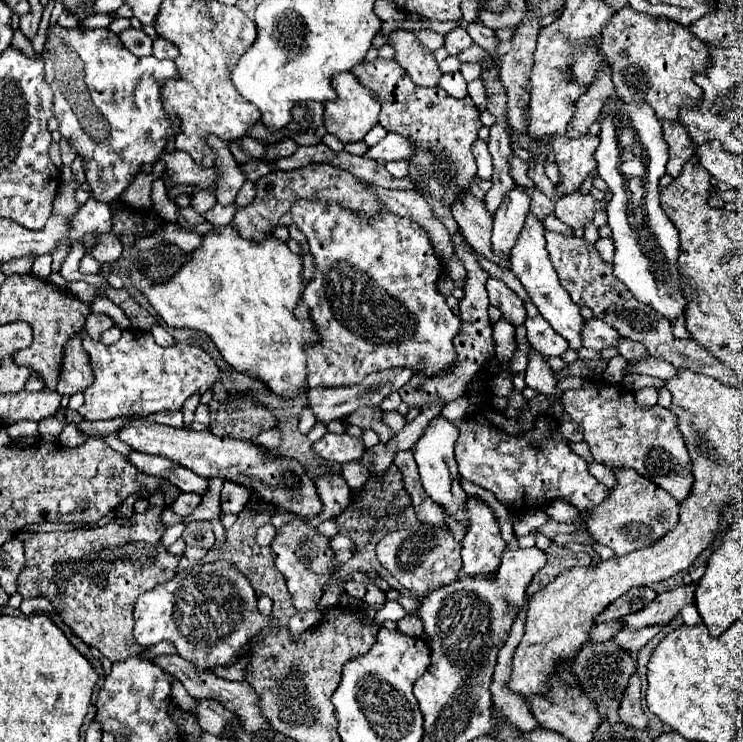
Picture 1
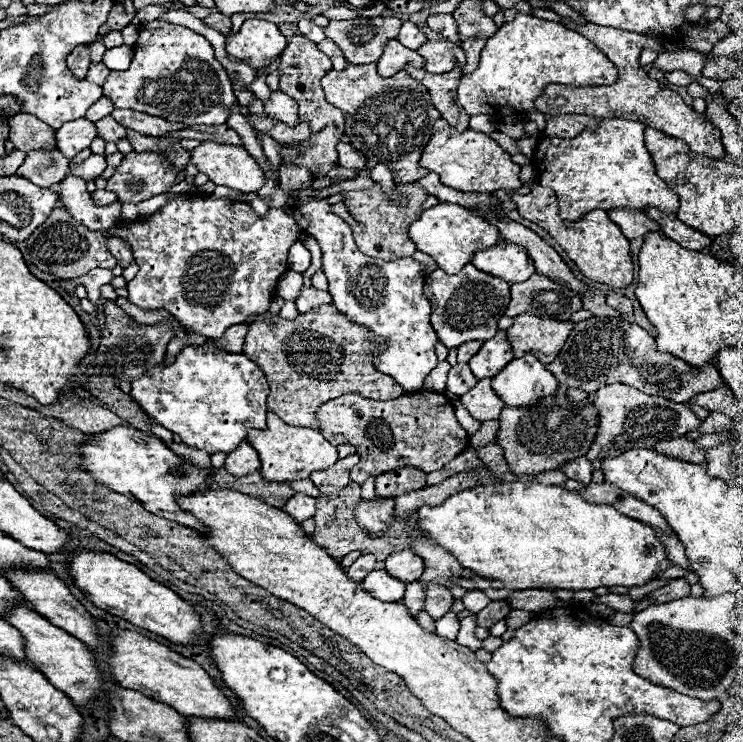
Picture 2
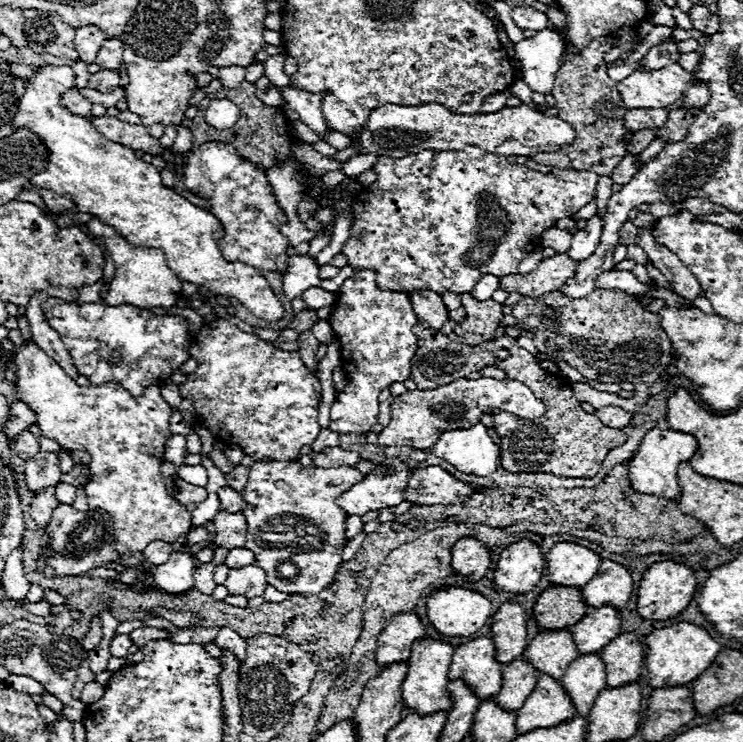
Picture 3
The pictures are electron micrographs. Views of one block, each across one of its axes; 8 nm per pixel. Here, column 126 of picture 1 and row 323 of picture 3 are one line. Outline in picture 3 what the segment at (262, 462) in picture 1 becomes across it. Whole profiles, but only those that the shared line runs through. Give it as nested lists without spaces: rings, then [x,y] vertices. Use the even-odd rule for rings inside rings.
[[[418,290],[410,294],[410,302],[414,306],[414,314],[418,314],[418,320],[434,330],[440,330],[448,320],[448,310],[440,294],[434,294],[430,290]]]

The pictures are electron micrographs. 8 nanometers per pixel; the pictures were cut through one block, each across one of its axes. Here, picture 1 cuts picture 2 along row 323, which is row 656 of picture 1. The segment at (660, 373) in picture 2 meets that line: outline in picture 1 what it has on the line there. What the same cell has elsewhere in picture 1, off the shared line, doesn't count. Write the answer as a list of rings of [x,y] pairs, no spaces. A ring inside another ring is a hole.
[[[586,642],[582,646],[582,650],[578,652],[572,672],[578,676],[580,686],[584,688],[586,696],[592,698],[598,708],[600,708],[600,718],[608,718],[610,722],[618,722],[618,704],[622,700],[622,692],[628,686],[628,678],[630,674],[636,670],[636,658],[630,656],[628,652],[624,652],[622,648],[618,648],[614,642],[598,642],[598,644],[590,644]]]

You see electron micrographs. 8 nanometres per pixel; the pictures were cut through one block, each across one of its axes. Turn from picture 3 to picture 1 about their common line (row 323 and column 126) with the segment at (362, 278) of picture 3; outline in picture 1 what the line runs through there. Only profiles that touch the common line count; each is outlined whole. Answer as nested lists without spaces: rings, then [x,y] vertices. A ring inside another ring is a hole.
[[[134,328],[122,330],[122,338],[110,346],[88,338],[84,332],[80,332],[80,338],[94,372],[92,384],[82,392],[84,404],[78,408],[86,420],[114,420],[122,416],[148,418],[162,410],[180,410],[188,396],[196,390],[206,392],[214,380],[220,378],[216,362],[194,344],[178,342],[162,348],[150,332]]]

